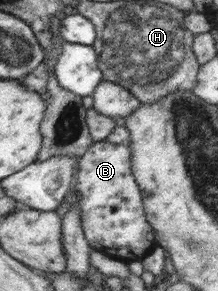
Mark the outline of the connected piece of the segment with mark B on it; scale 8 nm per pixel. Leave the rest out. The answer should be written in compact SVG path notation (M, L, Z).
M106 140L93 143L78 157L75 192L80 226L92 249L111 258L140 260L156 244L153 228L146 222L142 198L130 172L130 147Z

